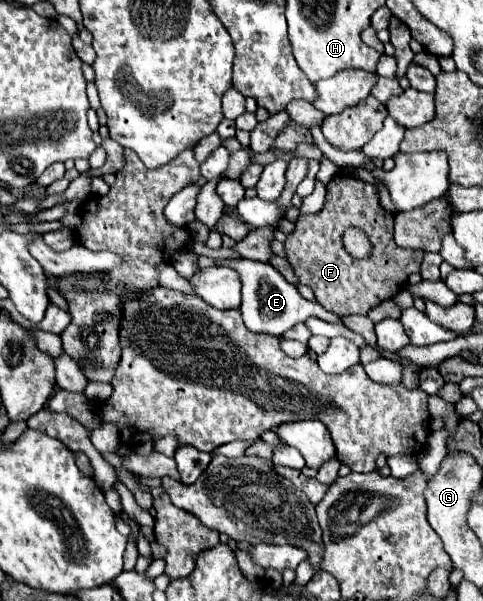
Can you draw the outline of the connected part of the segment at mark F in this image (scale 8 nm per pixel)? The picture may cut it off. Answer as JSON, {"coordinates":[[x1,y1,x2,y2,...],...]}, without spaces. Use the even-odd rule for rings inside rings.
{"coordinates":[[336,174,326,186,324,208,316,214,300,214,296,228,288,234,284,246,300,284,310,286,328,312,334,312,336,316,366,316,370,308,398,294,406,286,408,276,418,272,422,264,424,252,400,248,392,240,392,228,394,216,380,206,376,186,352,178,350,174],[350,226,356,226,370,236,370,242,374,244,370,258,356,260,344,250,342,232]]}

